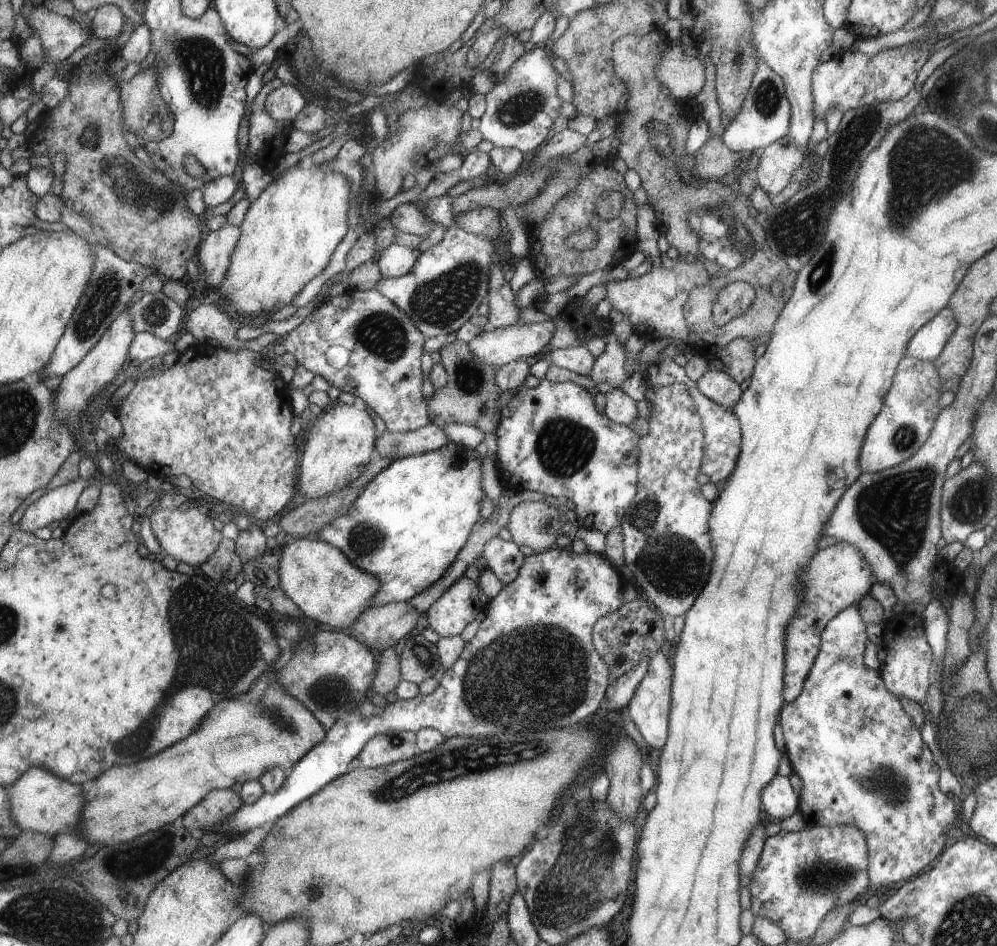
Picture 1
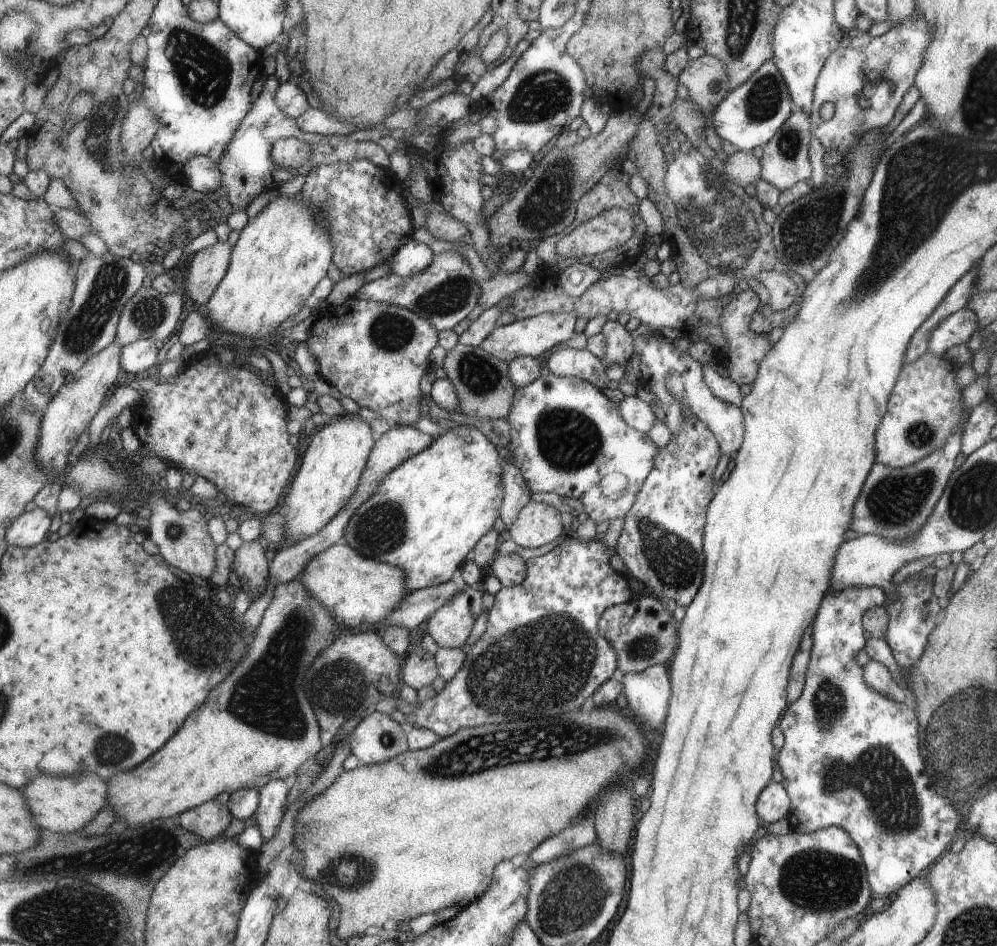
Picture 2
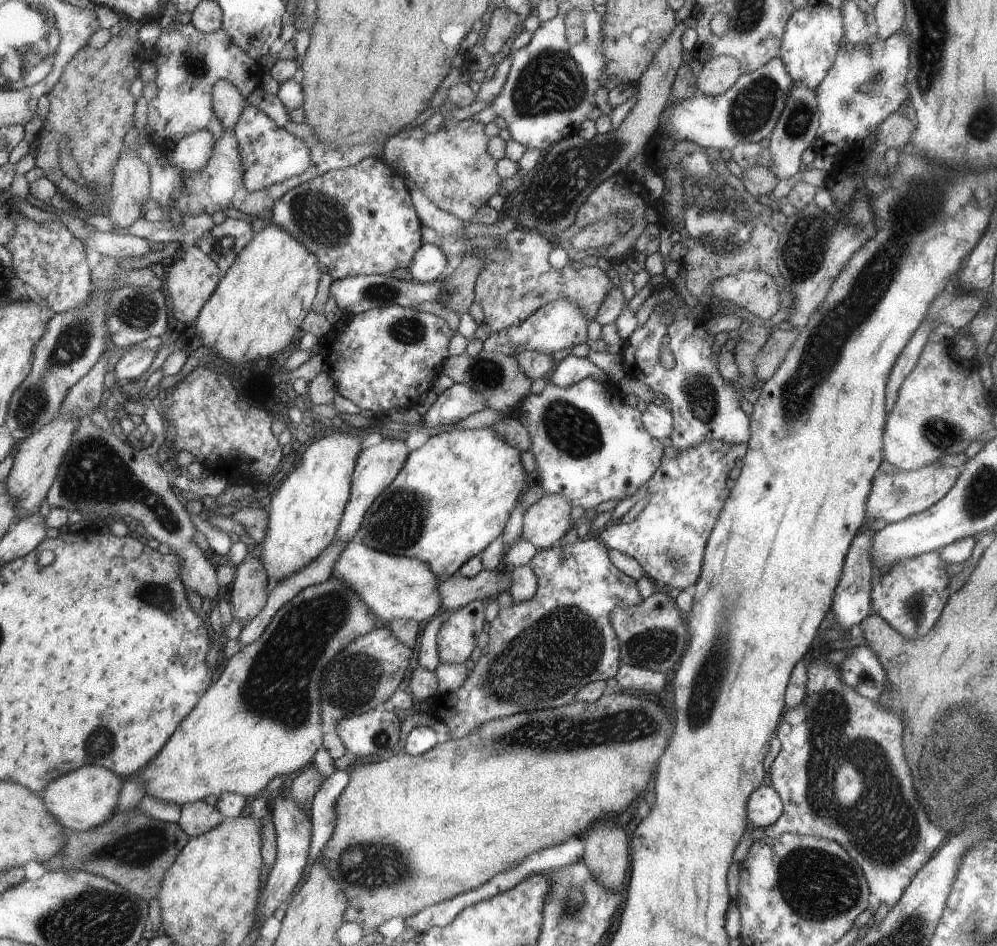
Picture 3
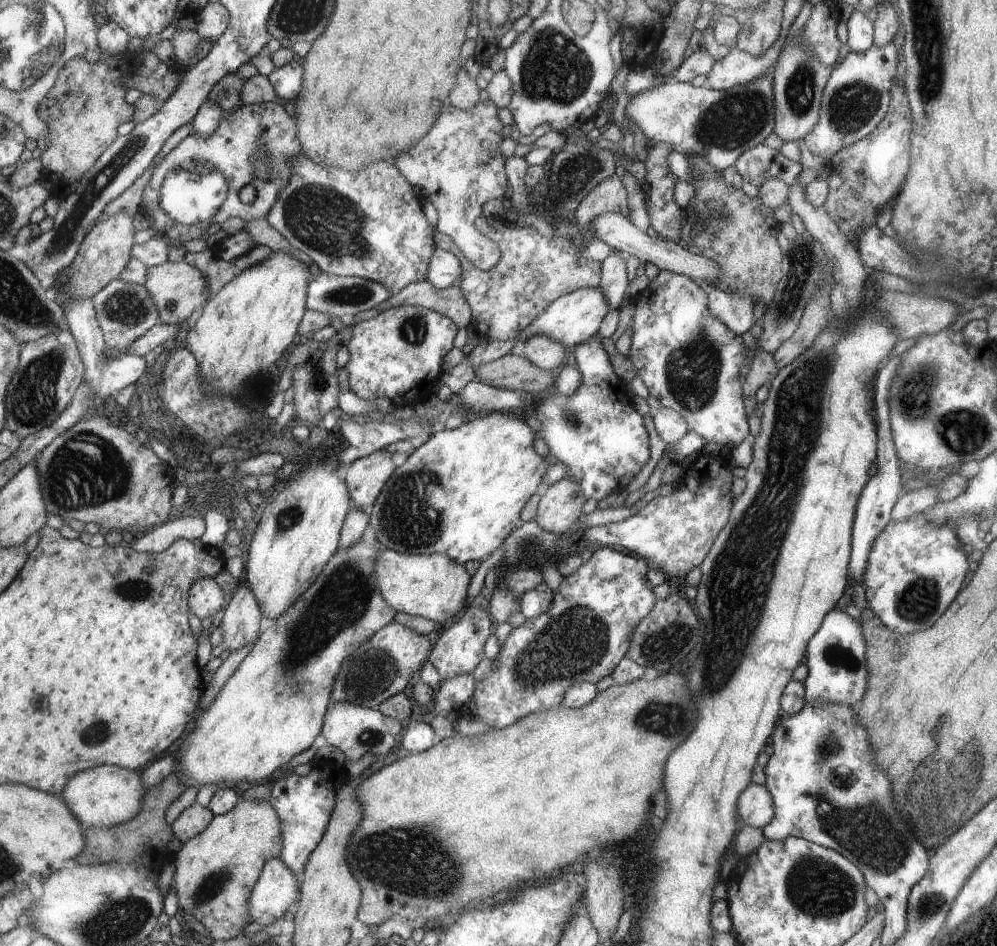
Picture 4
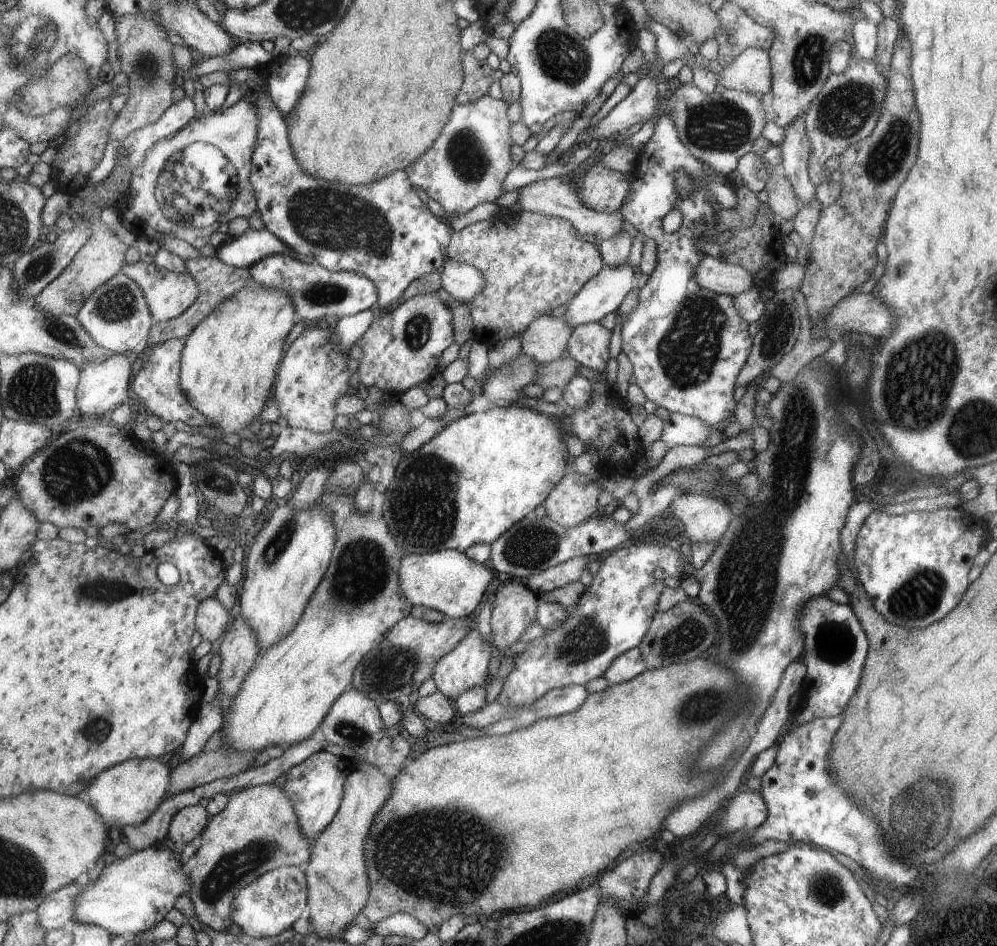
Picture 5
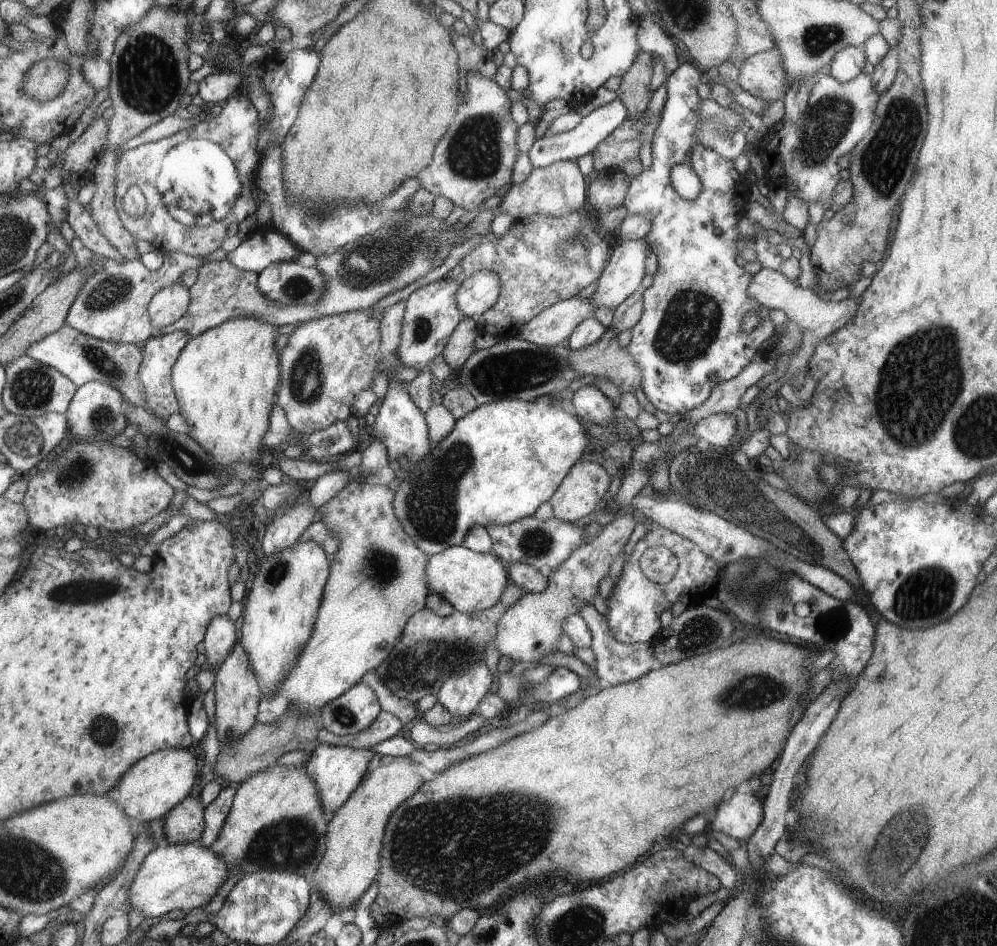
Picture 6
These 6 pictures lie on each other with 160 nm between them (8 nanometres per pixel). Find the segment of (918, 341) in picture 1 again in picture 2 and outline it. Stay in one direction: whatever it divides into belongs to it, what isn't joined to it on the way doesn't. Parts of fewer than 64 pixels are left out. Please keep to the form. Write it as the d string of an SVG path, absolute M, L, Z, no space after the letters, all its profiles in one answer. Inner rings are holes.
M965 307L944 318L932 330L927 351L942 357L952 346L967 344L976 330L978 330L976 314Z

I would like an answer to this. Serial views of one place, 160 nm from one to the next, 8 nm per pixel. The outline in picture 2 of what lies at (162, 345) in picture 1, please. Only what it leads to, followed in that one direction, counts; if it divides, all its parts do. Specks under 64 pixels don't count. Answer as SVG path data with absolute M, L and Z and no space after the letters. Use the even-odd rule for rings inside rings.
M141 339L123 347L120 364L126 373L137 377L151 372L158 366L159 344L153 339Z

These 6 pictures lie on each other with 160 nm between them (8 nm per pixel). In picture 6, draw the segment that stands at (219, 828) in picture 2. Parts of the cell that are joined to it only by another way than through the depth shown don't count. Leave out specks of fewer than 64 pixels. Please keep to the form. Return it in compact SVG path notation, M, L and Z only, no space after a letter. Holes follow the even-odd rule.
M196 794L188 796L163 817L163 833L170 845L200 840L204 832L204 806L196 800Z

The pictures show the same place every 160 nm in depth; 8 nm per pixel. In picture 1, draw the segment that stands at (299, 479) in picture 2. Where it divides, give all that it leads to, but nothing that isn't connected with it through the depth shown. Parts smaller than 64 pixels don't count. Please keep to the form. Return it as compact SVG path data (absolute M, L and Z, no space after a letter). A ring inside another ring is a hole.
M336 401L319 416L308 434L300 466L299 492L306 501L325 498L354 483L372 461L376 428L372 416L356 406Z

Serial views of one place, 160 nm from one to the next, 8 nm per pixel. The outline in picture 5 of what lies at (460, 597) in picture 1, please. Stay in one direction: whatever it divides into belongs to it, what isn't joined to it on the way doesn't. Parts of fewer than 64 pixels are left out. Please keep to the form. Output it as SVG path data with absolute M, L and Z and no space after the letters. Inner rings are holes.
M478 628L466 634L460 644L444 654L436 667L432 678L439 692L451 702L472 686L482 686L488 682L488 664L490 664L490 642L484 644Z

